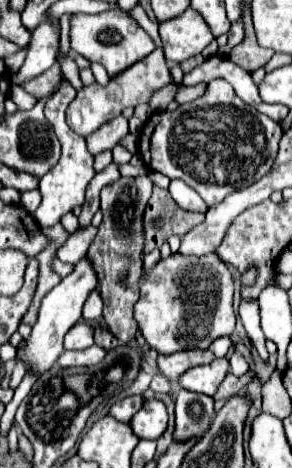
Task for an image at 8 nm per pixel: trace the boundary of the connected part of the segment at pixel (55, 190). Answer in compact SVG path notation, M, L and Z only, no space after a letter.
M63 78L61 82L61 88L59 92L45 104L45 118L51 122L59 142L61 142L61 158L59 162L55 164L55 168L51 168L43 178L41 178L41 184L39 184L39 192L43 196L43 202L39 204L39 208L35 210L35 220L41 228L47 228L47 226L53 226L61 220L63 214L71 212L75 206L83 204L85 202L85 190L89 186L89 182L93 180L95 176L95 168L93 168L93 156L89 154L87 146L85 146L85 138L71 132L71 128L67 126L65 122L65 110L67 106L71 104L71 100L77 96L77 90L71 86L71 82L67 78Z

